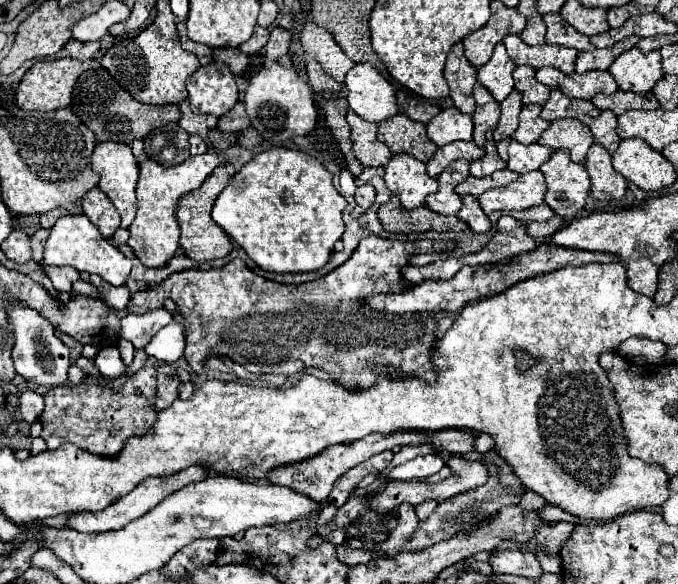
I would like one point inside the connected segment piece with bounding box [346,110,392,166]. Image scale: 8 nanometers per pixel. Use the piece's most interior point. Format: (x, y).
(368, 149)

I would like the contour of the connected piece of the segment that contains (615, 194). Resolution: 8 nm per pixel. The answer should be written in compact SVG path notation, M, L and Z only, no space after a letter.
M594 144L584 162L590 174L590 194L596 200L620 200L626 194L626 180L612 168L606 148Z

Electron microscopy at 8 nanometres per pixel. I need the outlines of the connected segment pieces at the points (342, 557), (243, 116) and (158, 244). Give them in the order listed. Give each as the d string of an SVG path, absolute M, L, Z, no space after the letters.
M346 542L336 548L336 554L338 554L338 560L344 562L344 564L348 564L348 566L352 566L352 564L362 564L362 562L368 562L370 558L374 558L370 550L354 550L354 548L350 548Z
M238 102L228 114L218 118L218 130L222 132L242 132L248 126L250 126L250 120L244 110L244 102Z
M142 140L132 142L132 152L134 152L136 162L140 166L140 180L138 180L138 188L136 188L138 212L136 212L136 220L128 228L130 230L128 246L134 250L134 254L138 256L138 260L144 266L162 268L164 264L168 264L168 260L178 250L180 228L178 228L178 222L176 222L176 216L174 216L176 202L180 200L180 196L200 188L202 182L212 174L212 170L216 166L224 164L224 156L214 154L214 152L206 152L206 154L200 154L200 156L190 156L182 164L164 168L164 166L160 166L154 160L148 158Z

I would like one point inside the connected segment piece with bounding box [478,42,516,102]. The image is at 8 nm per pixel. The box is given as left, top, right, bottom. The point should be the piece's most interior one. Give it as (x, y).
(496, 75)

